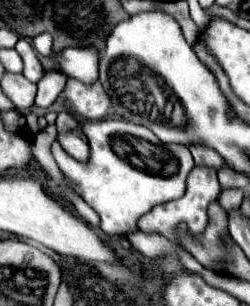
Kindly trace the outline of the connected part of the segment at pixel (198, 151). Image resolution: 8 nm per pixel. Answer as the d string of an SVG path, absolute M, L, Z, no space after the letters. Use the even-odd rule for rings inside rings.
M193 144L193 148L189 148L189 150L191 150L197 166L219 168L223 164L221 156L217 156L217 152L213 152L213 148L205 148L205 144Z

